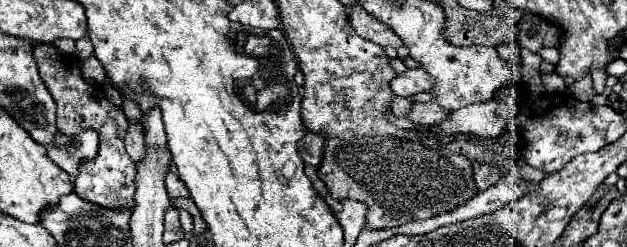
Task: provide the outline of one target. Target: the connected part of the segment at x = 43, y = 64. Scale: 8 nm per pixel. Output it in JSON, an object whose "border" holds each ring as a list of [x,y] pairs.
{"border":[[[34,44],[32,56],[38,64],[40,78],[58,104],[58,130],[70,138],[76,138],[84,130],[98,132],[98,154],[92,160],[80,164],[80,174],[74,180],[74,192],[90,204],[98,204],[110,210],[132,210],[136,192],[136,164],[128,158],[124,148],[124,136],[128,132],[128,120],[120,108],[104,98],[100,86],[86,82],[78,68],[78,58],[58,52],[54,46]]]}

